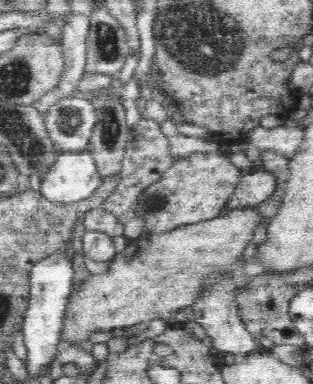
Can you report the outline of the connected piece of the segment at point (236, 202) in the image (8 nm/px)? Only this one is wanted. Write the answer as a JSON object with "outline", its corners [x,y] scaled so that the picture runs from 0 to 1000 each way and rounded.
{"outline":[[[859,443],[812,445],[770,461],[751,503],[725,526],[719,549],[805,542],[863,516],[882,495],[885,466]]]}

